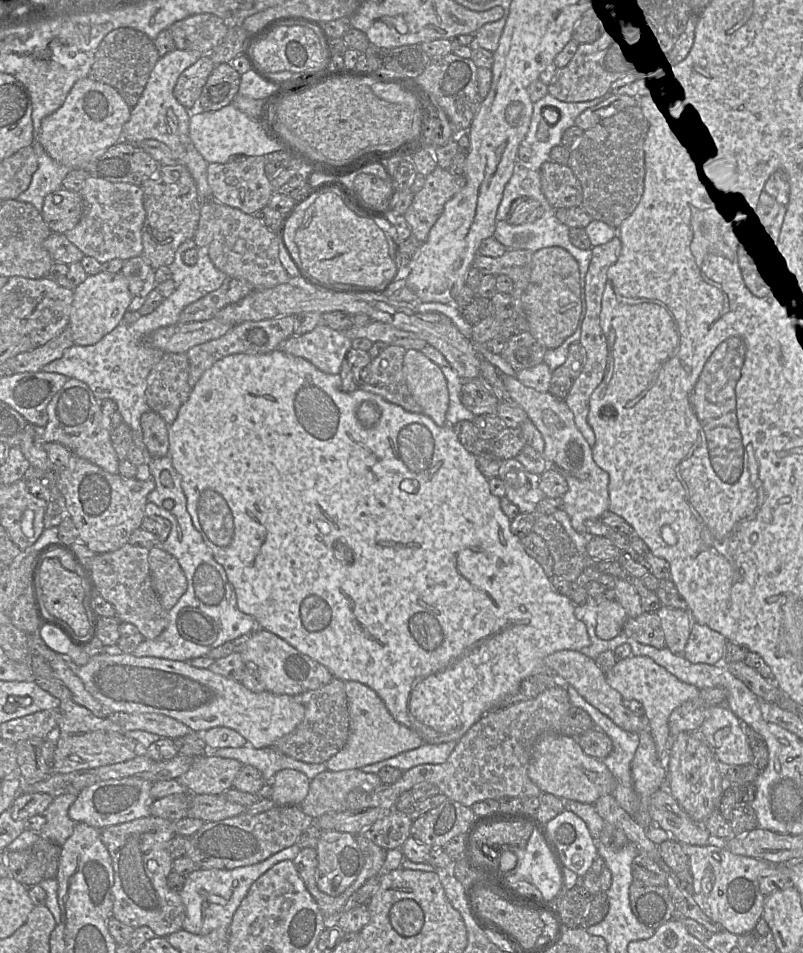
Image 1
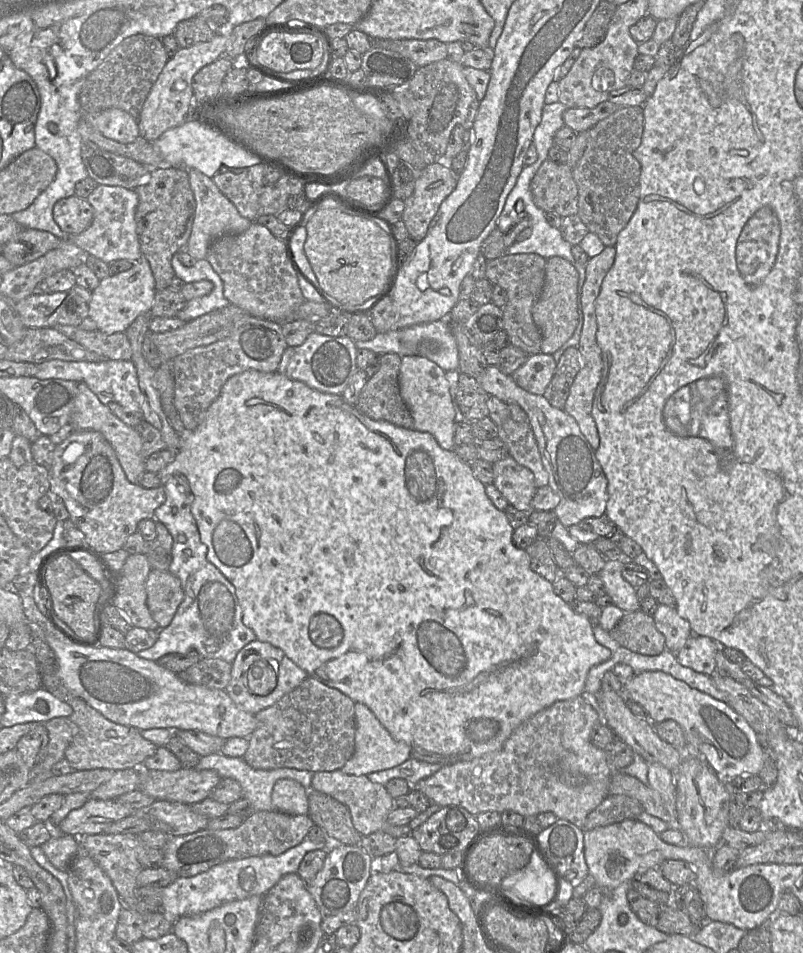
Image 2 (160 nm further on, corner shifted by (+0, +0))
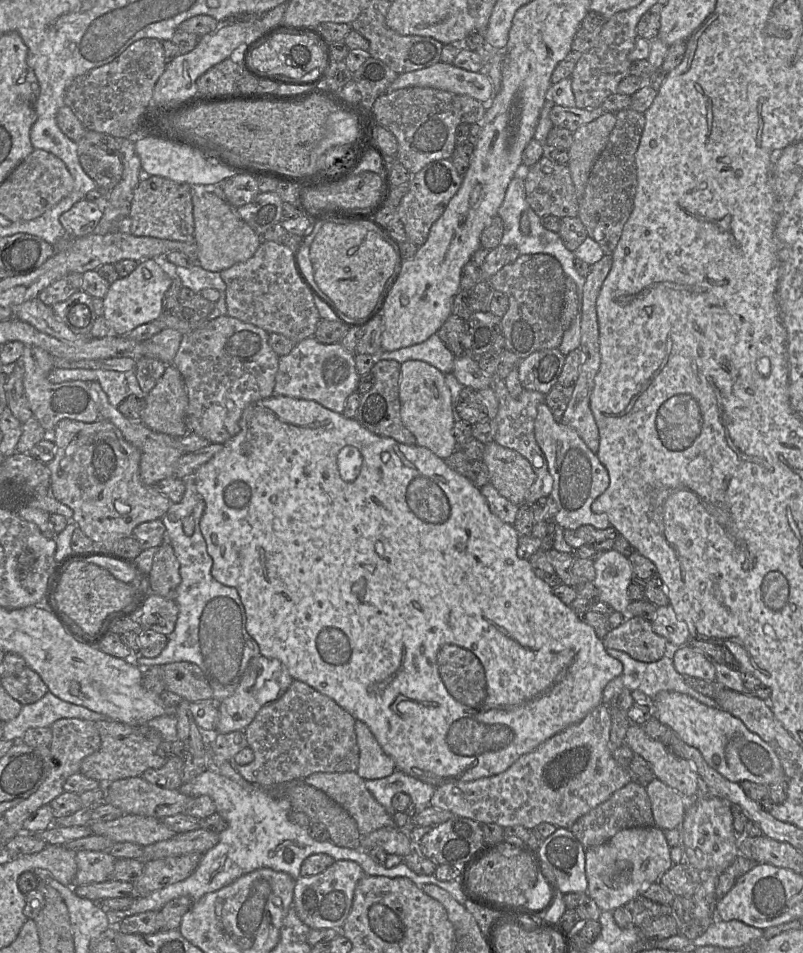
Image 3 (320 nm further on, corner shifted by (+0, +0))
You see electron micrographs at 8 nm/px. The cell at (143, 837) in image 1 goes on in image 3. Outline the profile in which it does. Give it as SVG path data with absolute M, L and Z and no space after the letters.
M82 850L76 853L77 873L71 887L111 879L116 859L107 851Z

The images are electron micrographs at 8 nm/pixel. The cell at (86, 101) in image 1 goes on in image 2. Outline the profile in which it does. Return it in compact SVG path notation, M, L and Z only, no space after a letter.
M119 108L83 113L83 118L106 138L120 143L131 143L139 136L137 119Z

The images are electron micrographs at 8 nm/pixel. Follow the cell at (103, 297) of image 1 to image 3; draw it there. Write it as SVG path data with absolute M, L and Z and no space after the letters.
M145 259L126 277L119 277L110 284L103 298L103 317L118 336L126 336L136 327L159 319L163 313L163 297L171 279L160 266L160 259Z

